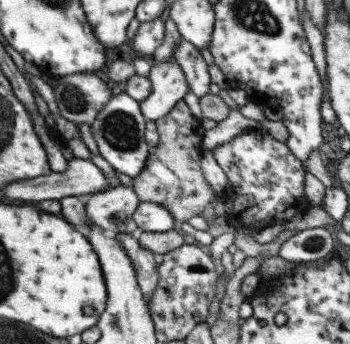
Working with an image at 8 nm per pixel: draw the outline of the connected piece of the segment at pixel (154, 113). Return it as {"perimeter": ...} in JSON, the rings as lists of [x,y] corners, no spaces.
{"perimeter":[[[170,59],[164,63],[151,63],[147,78],[151,82],[151,91],[139,102],[139,111],[145,120],[166,118],[171,108],[189,91],[184,73]]]}

